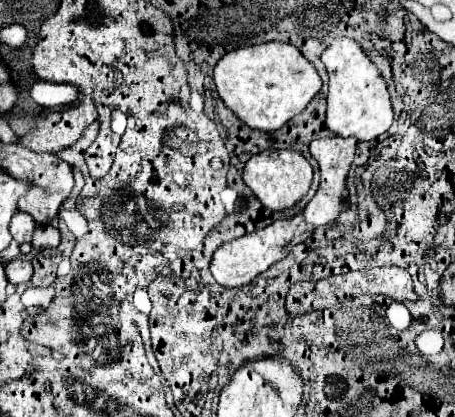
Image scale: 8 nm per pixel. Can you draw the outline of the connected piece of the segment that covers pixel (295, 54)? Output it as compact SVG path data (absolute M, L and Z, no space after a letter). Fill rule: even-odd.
M285 42L245 46L227 52L217 62L213 80L225 106L233 110L243 124L263 132L283 128L321 92L321 78L313 64L295 46Z

